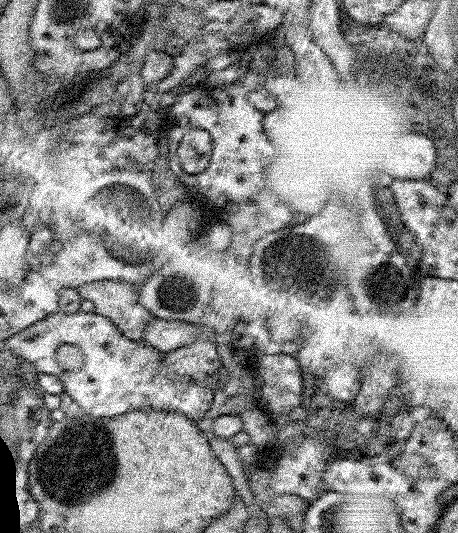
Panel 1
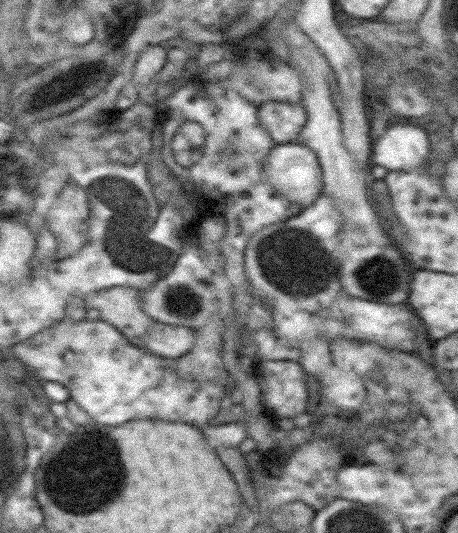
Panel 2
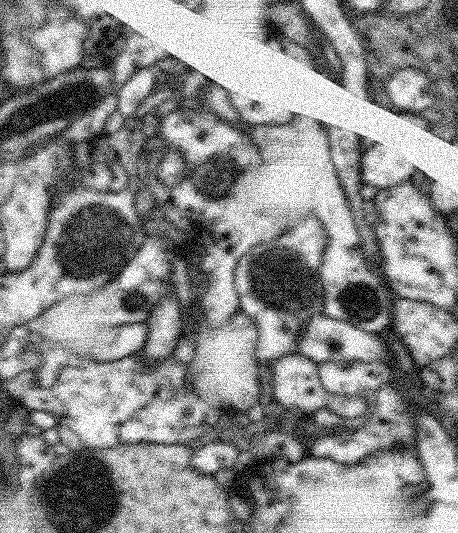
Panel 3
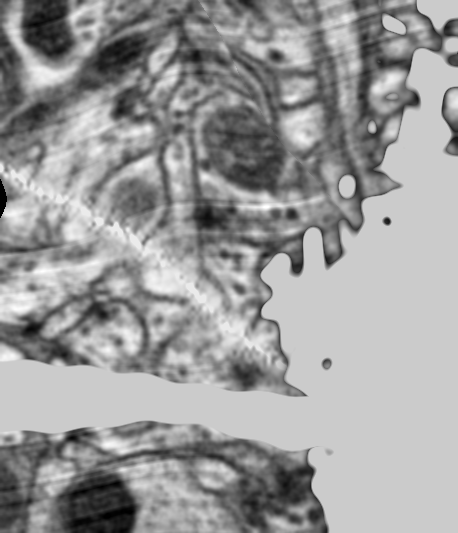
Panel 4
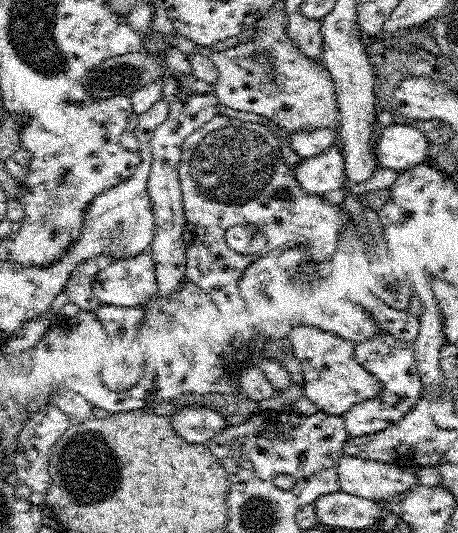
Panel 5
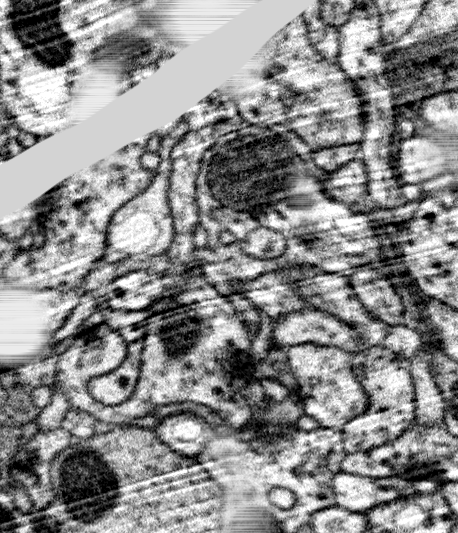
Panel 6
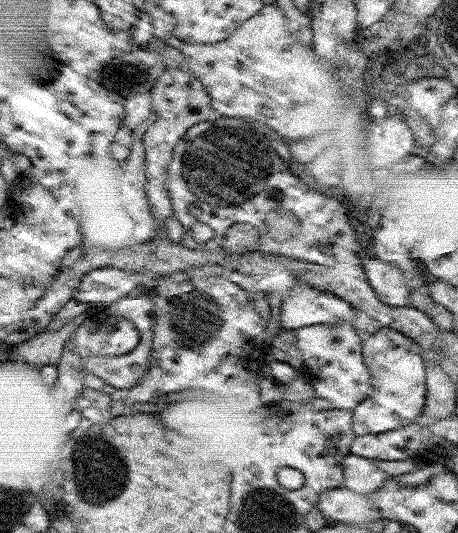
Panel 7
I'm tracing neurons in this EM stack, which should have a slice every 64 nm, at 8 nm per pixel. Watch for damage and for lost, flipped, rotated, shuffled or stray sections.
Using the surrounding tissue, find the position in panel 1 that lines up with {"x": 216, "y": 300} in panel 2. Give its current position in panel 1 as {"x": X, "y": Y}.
{"x": 212, "y": 290}

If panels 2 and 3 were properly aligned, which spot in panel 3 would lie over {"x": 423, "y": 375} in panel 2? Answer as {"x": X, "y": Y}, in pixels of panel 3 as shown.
{"x": 410, "y": 397}

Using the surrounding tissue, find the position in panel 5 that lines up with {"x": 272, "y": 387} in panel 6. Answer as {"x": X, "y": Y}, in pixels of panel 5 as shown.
{"x": 275, "y": 371}

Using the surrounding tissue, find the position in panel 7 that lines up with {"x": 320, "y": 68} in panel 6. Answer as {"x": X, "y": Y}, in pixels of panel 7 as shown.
{"x": 295, "y": 60}

